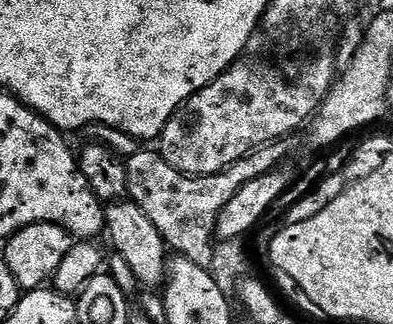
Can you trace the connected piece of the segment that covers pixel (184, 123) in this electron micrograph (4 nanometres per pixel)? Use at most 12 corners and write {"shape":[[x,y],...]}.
{"shape":[[332,53],[238,60],[167,120],[162,158],[219,174],[312,119]]}

